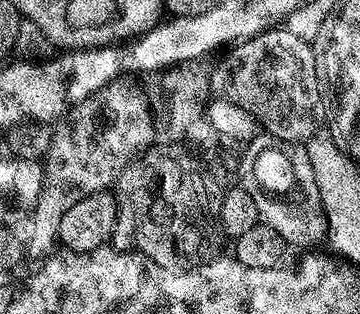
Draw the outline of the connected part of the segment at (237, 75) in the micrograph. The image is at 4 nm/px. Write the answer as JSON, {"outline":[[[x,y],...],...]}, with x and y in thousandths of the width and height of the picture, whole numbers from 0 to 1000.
{"outline":[[[786,96],[728,99],[714,118],[650,140],[589,220],[586,277],[606,312],[669,334],[778,459],[831,462],[878,427],[875,350],[889,350],[892,293],[864,137],[819,99]]]}

